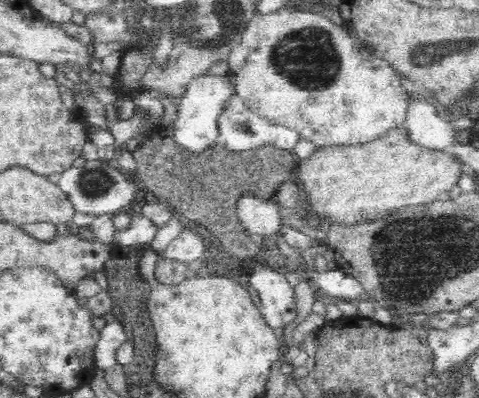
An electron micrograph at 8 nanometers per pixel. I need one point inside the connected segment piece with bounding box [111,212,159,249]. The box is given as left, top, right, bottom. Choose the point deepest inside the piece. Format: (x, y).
(140, 233)

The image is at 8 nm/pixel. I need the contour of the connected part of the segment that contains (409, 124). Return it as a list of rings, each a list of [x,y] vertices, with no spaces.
[[[411,96],[406,110],[405,128],[420,146],[449,150],[454,144],[452,124],[440,117],[432,102]]]

